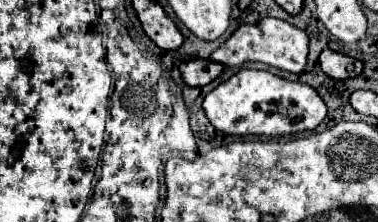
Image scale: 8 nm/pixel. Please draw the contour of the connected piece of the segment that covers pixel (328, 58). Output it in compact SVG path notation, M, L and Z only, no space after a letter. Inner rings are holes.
M330 48L322 50L320 54L320 66L324 70L324 74L328 74L334 80L346 80L346 78L354 78L362 72L362 62L350 56L344 56L340 52L334 52Z

